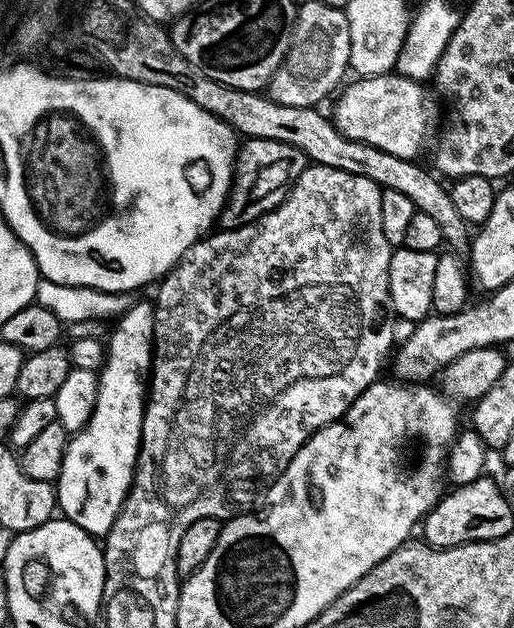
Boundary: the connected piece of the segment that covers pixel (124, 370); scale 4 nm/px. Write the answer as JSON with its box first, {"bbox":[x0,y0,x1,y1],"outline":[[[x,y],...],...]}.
{"bbox":[54,302,155,538],"outline":[[[136,302],[115,321],[106,339],[103,367],[96,381],[96,404],[90,418],[69,439],[62,470],[54,481],[56,503],[63,519],[78,525],[94,538],[107,536],[132,485],[140,453],[146,381],[152,367],[155,307]]]}

